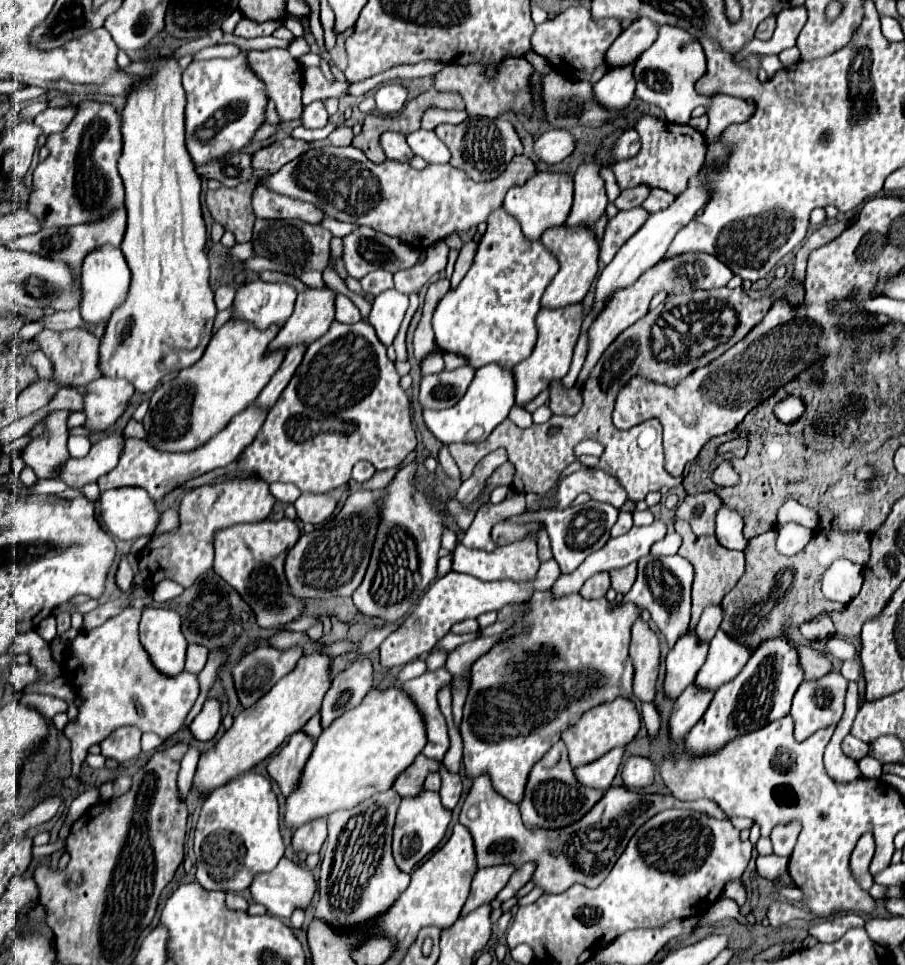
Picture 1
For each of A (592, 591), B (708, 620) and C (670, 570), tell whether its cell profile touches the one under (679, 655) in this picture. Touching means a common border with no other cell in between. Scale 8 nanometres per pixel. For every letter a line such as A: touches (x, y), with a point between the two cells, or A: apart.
A: apart
B: touches (697, 639)
C: touches (680, 637)

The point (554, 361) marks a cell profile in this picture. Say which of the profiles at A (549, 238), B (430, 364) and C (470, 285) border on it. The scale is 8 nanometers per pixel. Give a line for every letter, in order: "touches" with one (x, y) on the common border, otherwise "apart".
A: touches (560, 307)
B: apart
C: touches (535, 341)

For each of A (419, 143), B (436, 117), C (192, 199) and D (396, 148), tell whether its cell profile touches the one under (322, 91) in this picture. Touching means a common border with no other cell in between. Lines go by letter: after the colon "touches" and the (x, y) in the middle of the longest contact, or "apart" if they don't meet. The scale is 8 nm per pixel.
A: apart
B: apart
C: apart
D: apart

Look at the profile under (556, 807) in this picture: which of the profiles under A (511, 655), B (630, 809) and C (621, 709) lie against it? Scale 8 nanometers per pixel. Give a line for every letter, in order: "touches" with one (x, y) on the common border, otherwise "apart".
A: touches (531, 769)
B: touches (555, 827)
C: touches (567, 753)

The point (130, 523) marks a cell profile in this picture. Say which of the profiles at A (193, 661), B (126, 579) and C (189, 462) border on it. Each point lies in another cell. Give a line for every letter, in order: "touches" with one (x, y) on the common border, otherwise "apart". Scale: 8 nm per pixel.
A: apart
B: apart
C: touches (131, 486)

